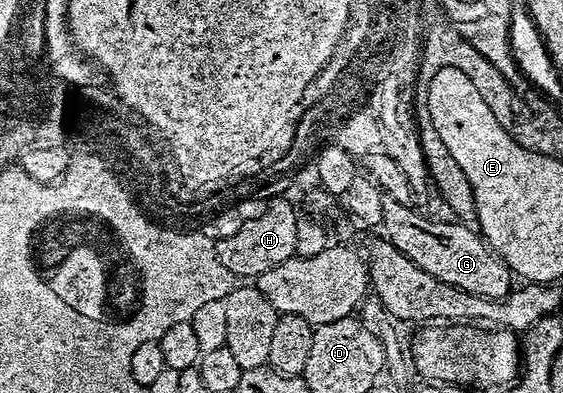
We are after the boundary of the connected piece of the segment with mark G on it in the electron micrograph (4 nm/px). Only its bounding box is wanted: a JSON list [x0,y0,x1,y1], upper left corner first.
[381,194,513,299]

